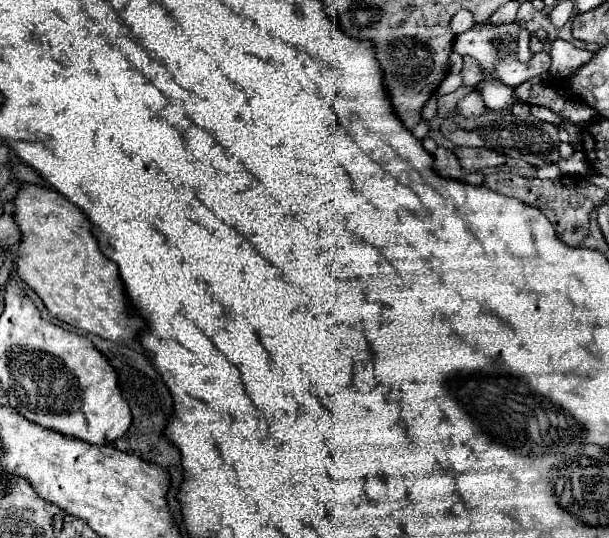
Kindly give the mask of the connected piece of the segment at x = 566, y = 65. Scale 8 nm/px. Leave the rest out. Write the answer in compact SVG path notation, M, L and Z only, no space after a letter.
M556 39L556 41L552 41L550 57L552 57L552 67L550 67L552 75L570 77L570 73L574 73L574 69L578 69L578 65L586 65L586 61L590 61L592 53L576 49L568 41Z

